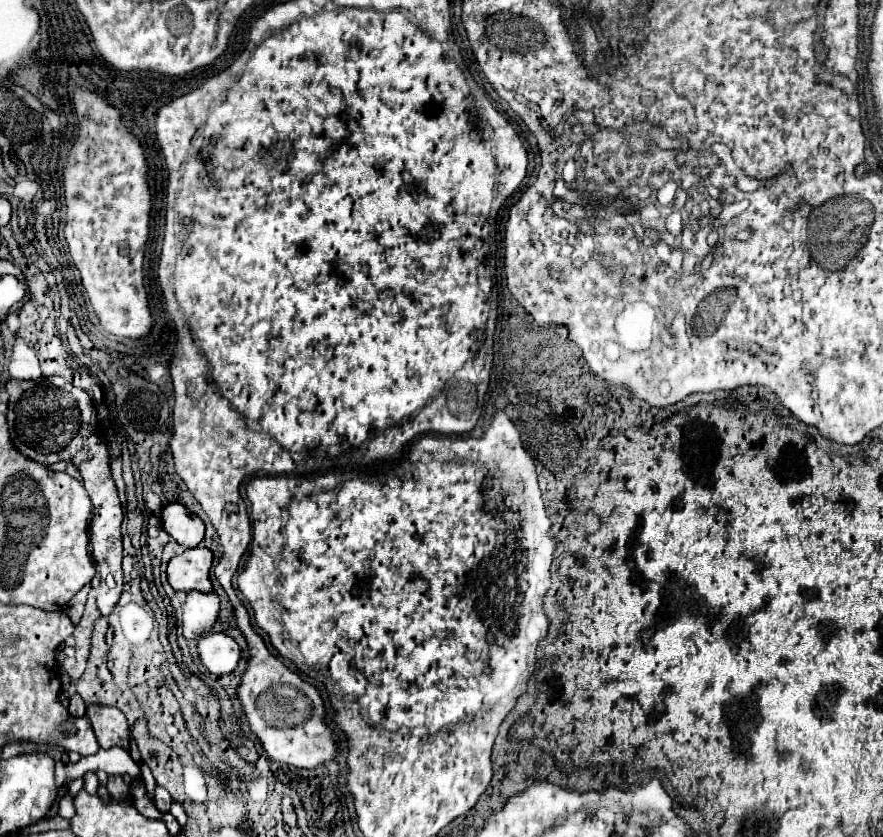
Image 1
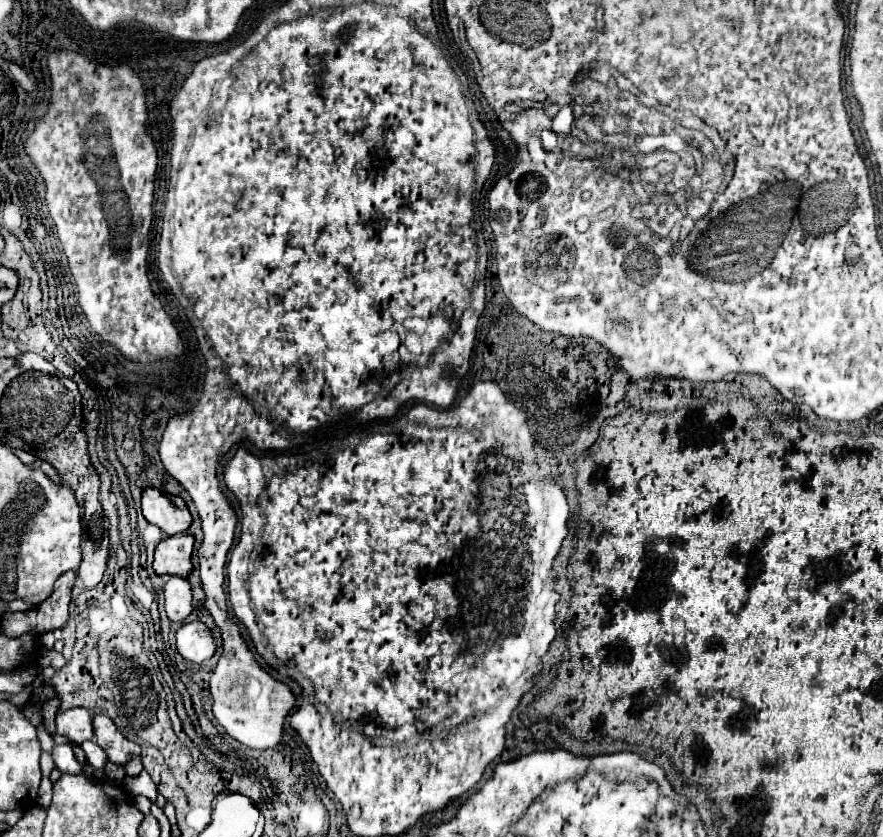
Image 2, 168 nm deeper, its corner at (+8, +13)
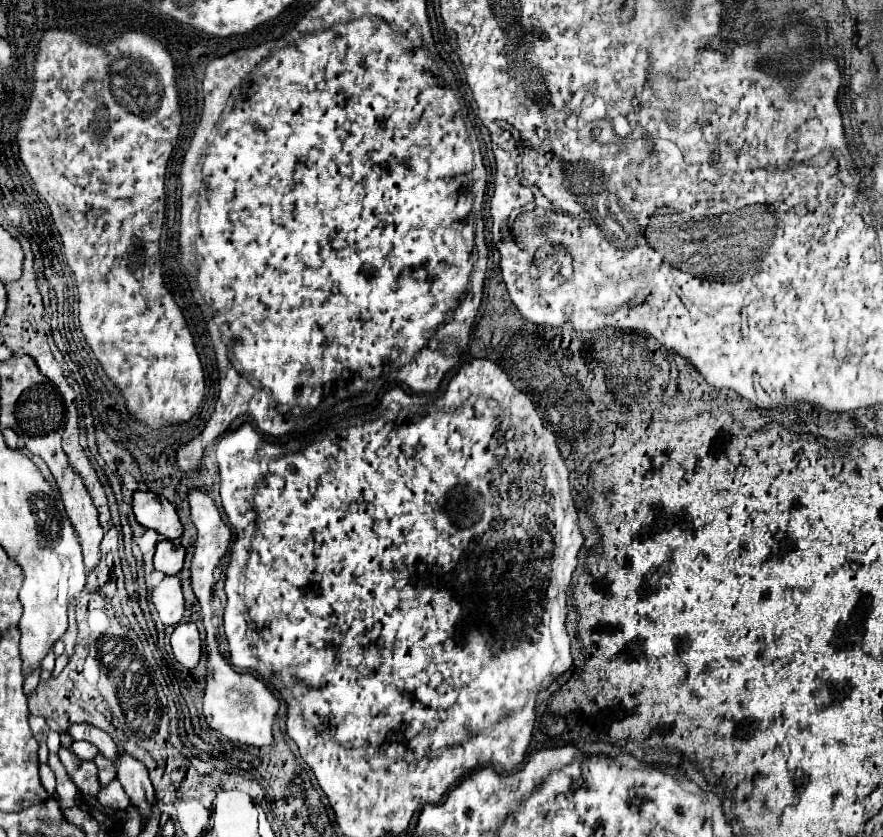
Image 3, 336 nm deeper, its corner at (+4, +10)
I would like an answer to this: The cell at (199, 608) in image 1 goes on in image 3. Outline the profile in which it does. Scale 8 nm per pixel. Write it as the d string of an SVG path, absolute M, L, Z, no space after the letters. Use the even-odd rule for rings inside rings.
M165 577L153 591L151 603L155 605L163 625L177 625L185 613L185 599L181 591L181 579Z

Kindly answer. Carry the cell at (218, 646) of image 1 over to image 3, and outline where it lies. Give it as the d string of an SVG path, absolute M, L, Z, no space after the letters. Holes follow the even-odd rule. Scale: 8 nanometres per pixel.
M195 623L177 625L171 635L171 647L173 647L175 659L183 667L189 667L189 669L197 667L201 659L201 637L199 637L197 625Z

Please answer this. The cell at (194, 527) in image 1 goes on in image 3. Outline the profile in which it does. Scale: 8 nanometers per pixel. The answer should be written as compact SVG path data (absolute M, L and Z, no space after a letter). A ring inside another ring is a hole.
M137 491L133 495L133 513L143 527L155 529L165 539L179 539L183 535L183 523L175 507L161 495L151 491Z

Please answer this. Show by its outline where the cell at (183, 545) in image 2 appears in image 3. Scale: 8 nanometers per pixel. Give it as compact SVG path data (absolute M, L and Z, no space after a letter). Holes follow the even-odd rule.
M163 539L157 543L157 551L155 551L155 569L163 571L165 575L177 575L183 569L183 561L185 561L185 547Z

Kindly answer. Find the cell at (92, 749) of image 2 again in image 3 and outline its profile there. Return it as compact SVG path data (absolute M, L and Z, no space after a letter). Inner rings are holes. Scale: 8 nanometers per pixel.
M73 741L71 751L73 751L79 759L87 759L87 761L93 761L93 759L97 757L97 753L99 753L99 751L93 749L93 745L87 743L87 741Z

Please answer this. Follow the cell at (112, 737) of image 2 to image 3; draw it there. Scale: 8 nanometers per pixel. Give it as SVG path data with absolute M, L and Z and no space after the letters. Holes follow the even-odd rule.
M119 751L117 779L121 781L125 793L129 795L131 805L137 805L141 809L143 819L147 821L151 817L151 803L155 801L155 791L149 781L147 767L135 757L129 757L127 751Z

